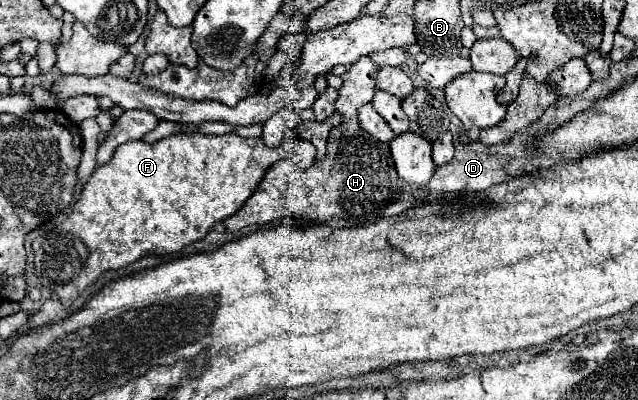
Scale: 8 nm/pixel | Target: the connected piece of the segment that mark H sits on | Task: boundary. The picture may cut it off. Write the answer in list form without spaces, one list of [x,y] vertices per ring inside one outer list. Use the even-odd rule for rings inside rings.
[[[361,57],[347,69],[335,103],[335,111],[343,116],[343,121],[331,131],[327,155],[321,161],[315,161],[307,171],[297,169],[291,159],[281,159],[271,165],[257,191],[235,215],[225,219],[227,231],[239,233],[247,225],[265,225],[283,217],[309,219],[327,225],[335,225],[333,221],[343,221],[341,225],[363,225],[375,221],[381,211],[391,205],[399,193],[399,177],[395,173],[393,159],[389,157],[389,143],[385,142],[391,141],[395,135],[387,121],[381,119],[371,105],[376,90],[375,73],[377,67],[373,61],[369,61],[369,57]],[[369,133],[379,141],[375,141]],[[335,134],[341,134],[341,137],[335,139]]]

